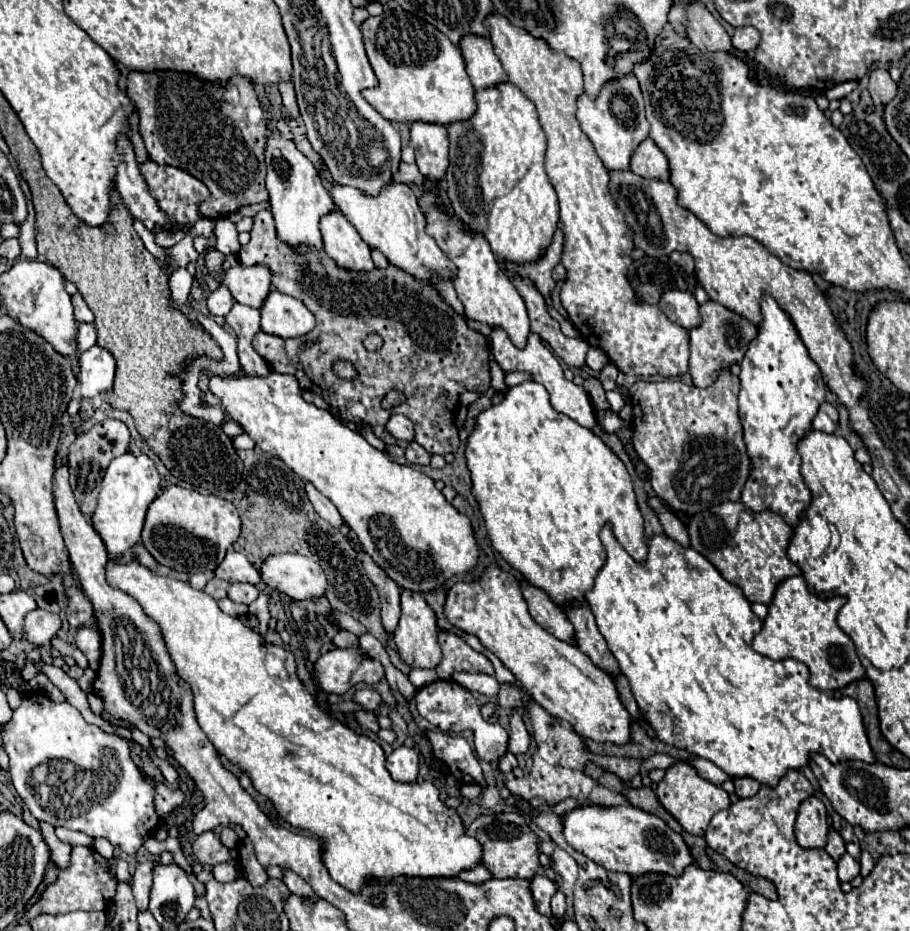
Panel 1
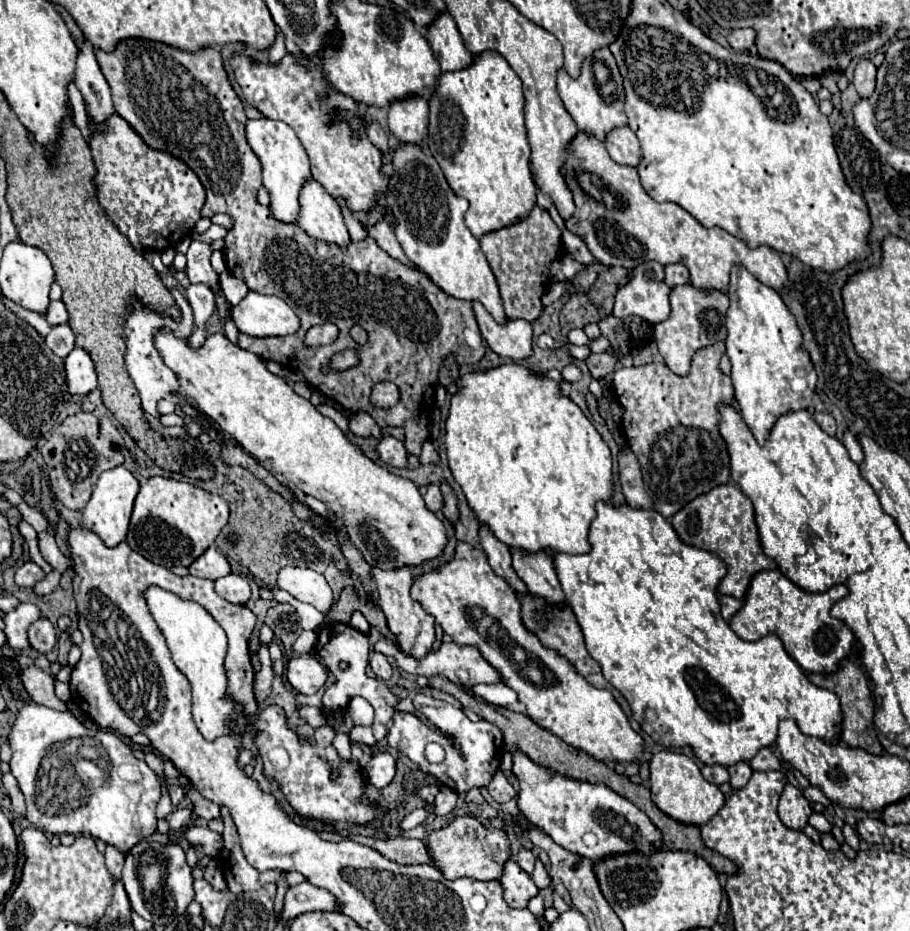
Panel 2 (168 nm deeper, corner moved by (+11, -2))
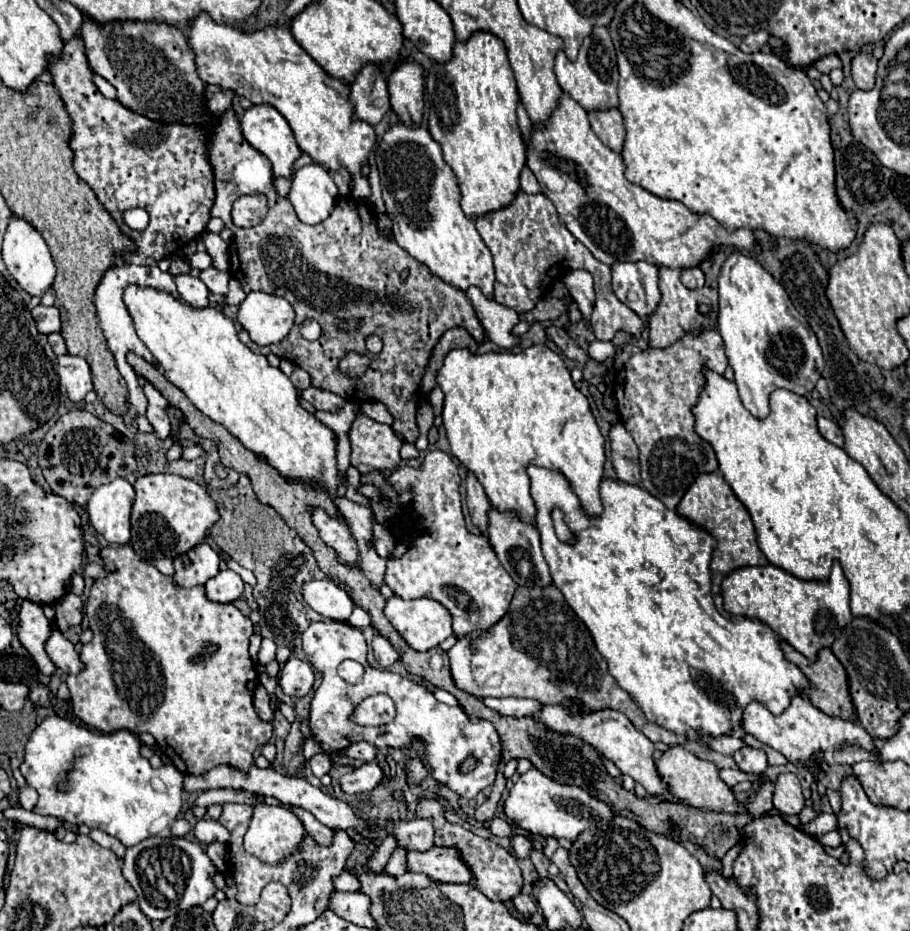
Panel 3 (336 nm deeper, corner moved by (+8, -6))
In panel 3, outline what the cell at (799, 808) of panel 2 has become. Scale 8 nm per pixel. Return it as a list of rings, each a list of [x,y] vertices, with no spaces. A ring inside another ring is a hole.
[[[780,773],[774,779],[774,795],[772,795],[774,807],[782,815],[798,815],[804,807],[804,797],[800,791],[798,777],[792,773]]]

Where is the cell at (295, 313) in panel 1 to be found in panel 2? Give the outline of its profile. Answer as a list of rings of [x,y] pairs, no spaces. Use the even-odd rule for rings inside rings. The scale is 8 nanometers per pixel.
[[[249,291],[247,297],[233,307],[233,321],[241,333],[251,337],[291,335],[299,331],[297,313],[279,297]]]

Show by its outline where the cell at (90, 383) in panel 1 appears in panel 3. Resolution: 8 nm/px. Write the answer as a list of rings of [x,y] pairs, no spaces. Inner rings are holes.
[[[60,355],[58,357],[58,377],[60,377],[60,383],[68,391],[68,399],[74,403],[84,401],[86,393],[92,391],[90,367],[82,357]]]

